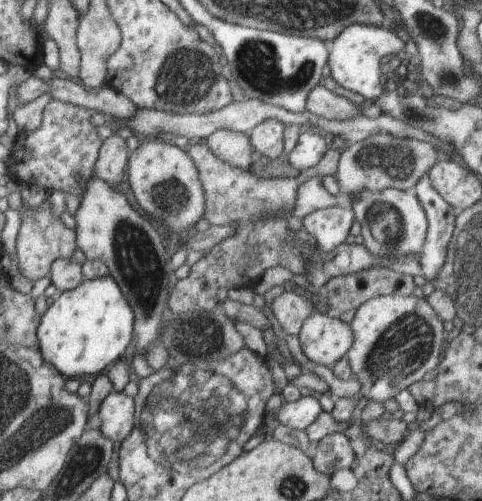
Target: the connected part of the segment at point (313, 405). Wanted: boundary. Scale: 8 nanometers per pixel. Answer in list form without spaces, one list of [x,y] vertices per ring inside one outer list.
[[[313,395],[301,396],[295,402],[283,402],[275,416],[281,425],[306,430],[321,414],[322,408]]]

